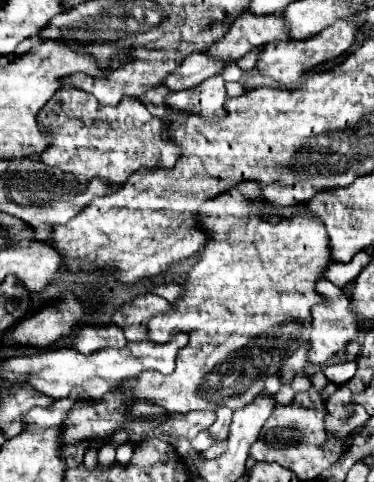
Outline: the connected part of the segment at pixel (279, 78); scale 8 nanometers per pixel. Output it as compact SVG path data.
M338 20L332 26L328 26L328 30L322 30L322 34L310 38L310 40L302 40L302 42L292 42L292 40L276 40L268 46L262 48L260 58L256 62L256 68L260 70L260 74L272 78L274 82L286 86L286 88L294 88L296 82L302 78L302 74L314 70L316 66L334 60L342 54L346 54L350 50L350 46L354 44L354 36L358 32L356 22L352 20Z

